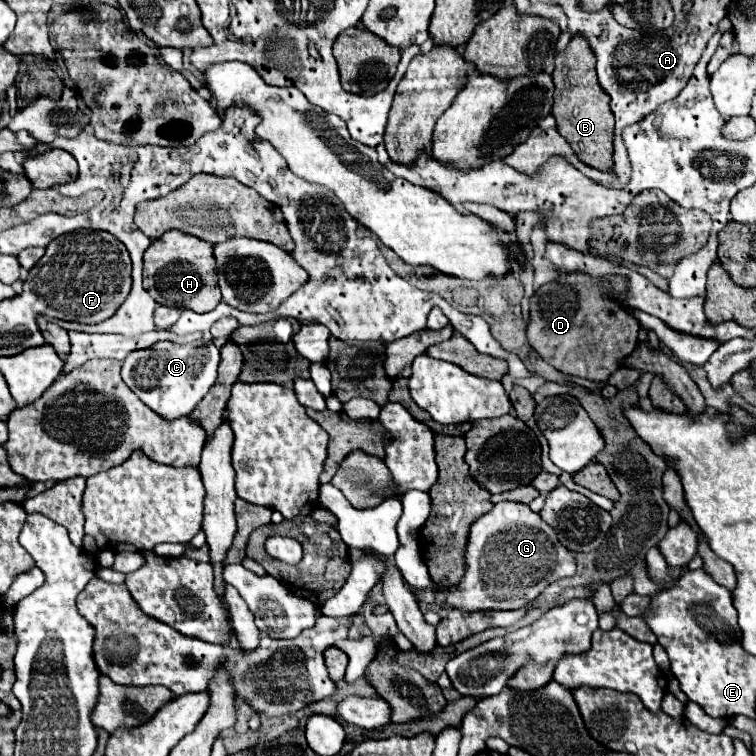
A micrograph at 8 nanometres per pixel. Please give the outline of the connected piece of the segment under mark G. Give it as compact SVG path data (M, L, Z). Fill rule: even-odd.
M497 503L489 513L479 517L471 525L467 555L465 555L467 571L459 581L457 589L449 591L447 603L459 607L463 611L477 611L477 609L519 609L531 601L535 601L545 587L551 583L573 577L575 575L575 557L569 549L565 549L553 529L541 519L539 513L531 511L529 505L523 503Z

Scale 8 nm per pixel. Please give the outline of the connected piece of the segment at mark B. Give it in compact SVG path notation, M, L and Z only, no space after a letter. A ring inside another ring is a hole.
M573 35L567 49L561 51L555 59L553 83L555 83L555 103L553 117L557 119L559 133L573 145L577 157L601 171L611 169L611 153L613 153L613 113L609 109L609 97L601 89L595 73L595 57L593 49L589 49L589 41L581 35Z

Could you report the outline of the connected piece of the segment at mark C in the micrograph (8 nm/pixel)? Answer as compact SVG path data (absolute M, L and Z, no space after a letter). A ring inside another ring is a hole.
M197 339L193 343L177 345L173 341L159 341L149 349L137 349L123 361L121 377L125 385L155 413L165 419L177 419L189 415L197 403L217 381L217 369L221 363L219 347L213 341Z

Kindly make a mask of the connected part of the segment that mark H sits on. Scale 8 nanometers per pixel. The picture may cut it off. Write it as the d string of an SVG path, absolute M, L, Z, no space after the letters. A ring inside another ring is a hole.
M167 231L143 255L143 287L161 305L185 307L195 313L215 309L221 301L221 291L217 285L213 245L181 231Z

